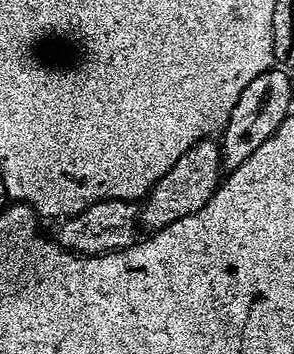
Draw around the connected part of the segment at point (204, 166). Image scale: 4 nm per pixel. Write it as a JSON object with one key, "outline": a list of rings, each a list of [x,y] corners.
{"outline":[[[216,139],[200,140],[159,182],[155,182],[144,197],[139,208],[139,224],[150,233],[171,226],[171,222],[179,222],[179,218],[187,218],[187,214],[195,214],[208,200],[216,194],[223,179],[221,166],[221,145]]]}

